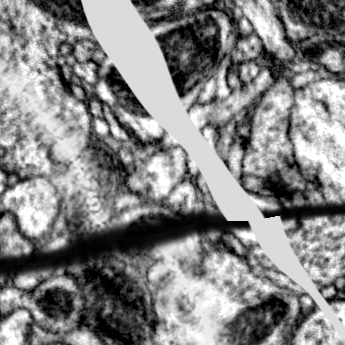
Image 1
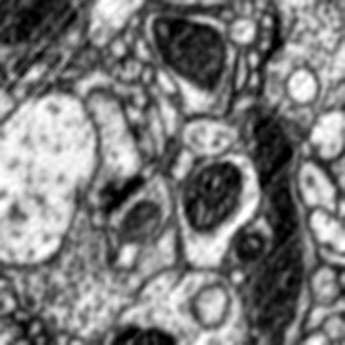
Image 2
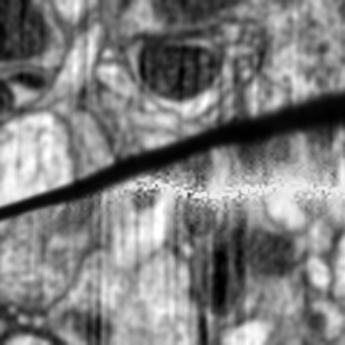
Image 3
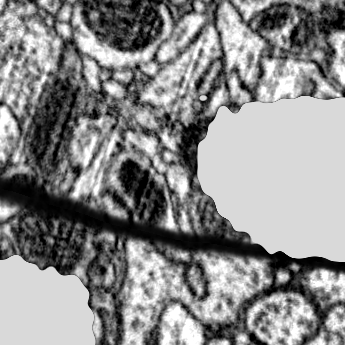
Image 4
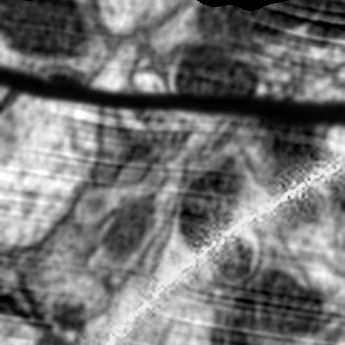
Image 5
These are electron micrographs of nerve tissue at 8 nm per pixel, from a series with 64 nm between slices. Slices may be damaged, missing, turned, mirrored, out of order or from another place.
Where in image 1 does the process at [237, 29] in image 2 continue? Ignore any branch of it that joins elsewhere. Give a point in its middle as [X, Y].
[87, 72]

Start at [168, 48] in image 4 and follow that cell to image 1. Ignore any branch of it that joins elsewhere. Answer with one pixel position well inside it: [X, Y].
[246, 48]

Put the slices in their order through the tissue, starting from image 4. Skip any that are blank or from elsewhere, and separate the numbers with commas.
4, 5, 3, 1, 2

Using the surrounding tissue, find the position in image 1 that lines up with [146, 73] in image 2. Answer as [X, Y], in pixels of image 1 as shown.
[229, 73]

